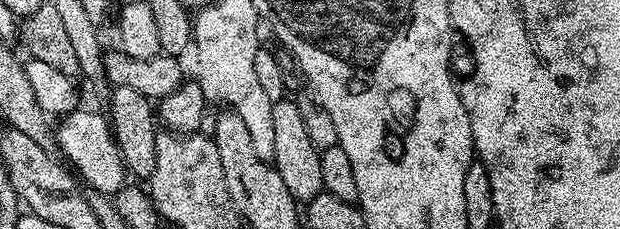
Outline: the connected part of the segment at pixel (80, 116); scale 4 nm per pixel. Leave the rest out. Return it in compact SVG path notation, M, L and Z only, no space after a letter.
M74 109L59 121L55 131L55 143L58 150L68 158L67 163L89 189L113 196L126 182L125 164L115 146L113 132L105 115L96 112Z

